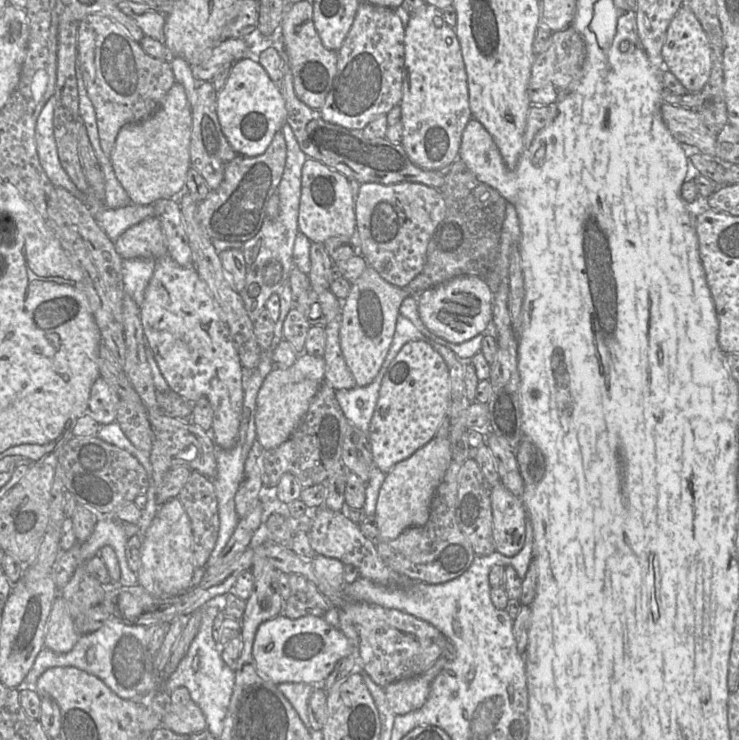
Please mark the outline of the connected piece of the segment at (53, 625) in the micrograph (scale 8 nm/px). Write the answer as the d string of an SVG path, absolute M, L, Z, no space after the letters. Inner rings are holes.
M59 594L53 602L47 622L44 647L56 653L67 653L75 646L79 637L66 602Z

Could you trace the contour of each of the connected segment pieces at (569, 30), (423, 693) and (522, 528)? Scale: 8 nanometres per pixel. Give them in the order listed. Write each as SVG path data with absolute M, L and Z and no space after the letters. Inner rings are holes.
M571 26L554 32L545 49L536 54L528 83L531 105L556 105L569 94L582 76L586 65L586 45Z
M418 675L398 680L382 688L392 711L396 715L404 715L420 709L425 704L430 685L422 675Z
M498 484L492 488L491 505L496 552L515 556L523 548L526 537L527 511L523 501Z

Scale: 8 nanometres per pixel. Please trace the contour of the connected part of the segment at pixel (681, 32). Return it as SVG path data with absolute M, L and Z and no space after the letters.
M685 7L679 9L669 24L662 57L664 70L671 72L689 92L701 92L711 73L712 48L699 20Z

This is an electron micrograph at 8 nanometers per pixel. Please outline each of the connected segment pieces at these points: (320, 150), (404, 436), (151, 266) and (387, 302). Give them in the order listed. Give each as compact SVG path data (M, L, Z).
M281 26L270 37L263 37L258 30L255 30L242 39L248 40L250 44L259 45L260 51L268 47L273 47L278 51L283 71L280 91L285 100L285 122L291 127L300 149L308 158L317 160L345 175L348 179L355 179L360 183L375 182L389 185L400 182L416 182L439 190L443 186L445 171L428 170L417 166L409 159L401 143L393 143L386 137L368 139L364 136L362 130L347 129L326 122L322 119L319 110L312 109L299 100L294 91L293 77L288 56L284 49Z
M424 341L406 343L389 365L368 431L374 465L382 472L389 473L397 463L412 456L435 437L452 402L449 368L443 357Z
M153 258L122 260L122 280L126 296L141 306L149 281L156 267Z
M370 266L352 284L350 294L342 301L340 341L343 356L355 378L356 386L369 385L380 371L394 339L401 304L409 296L417 295L385 281Z

